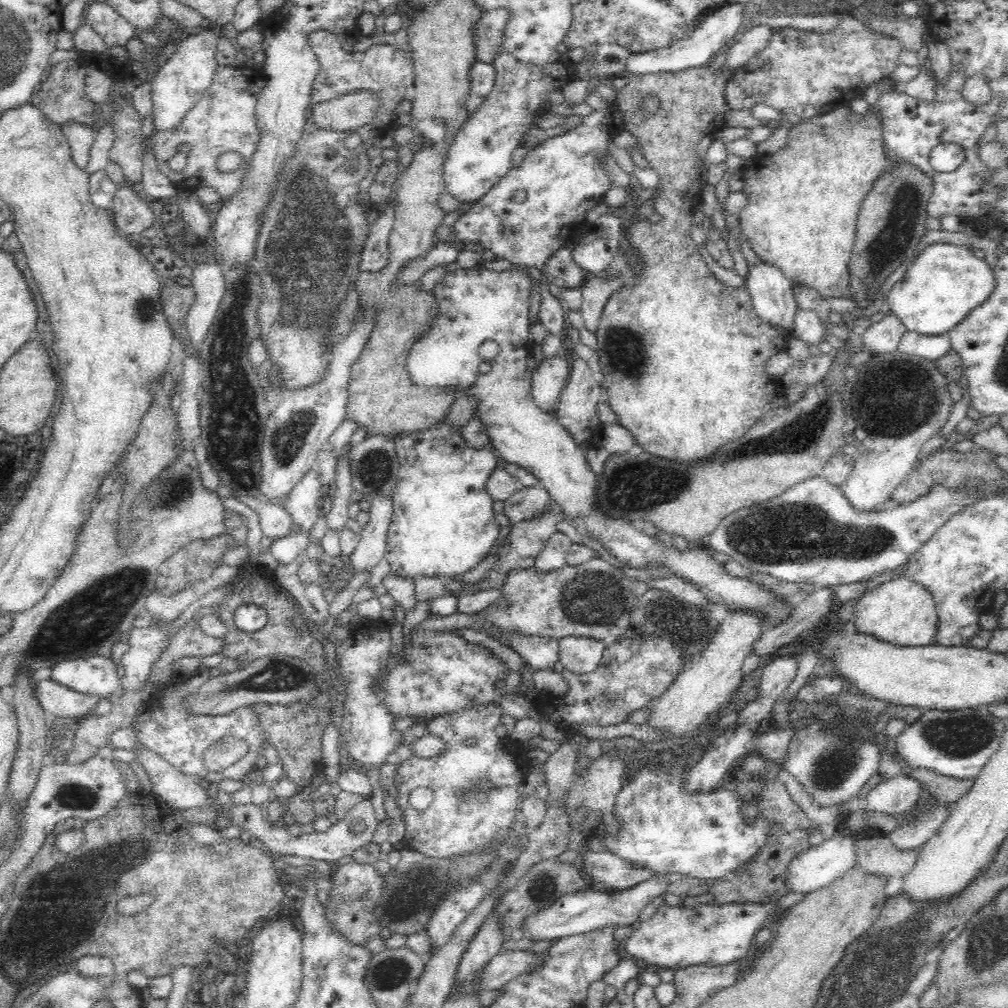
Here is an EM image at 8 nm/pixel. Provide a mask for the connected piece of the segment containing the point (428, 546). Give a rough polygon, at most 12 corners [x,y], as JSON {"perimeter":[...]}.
{"perimeter":[[442,420],[394,440],[384,558],[462,576],[497,546],[498,454]]}

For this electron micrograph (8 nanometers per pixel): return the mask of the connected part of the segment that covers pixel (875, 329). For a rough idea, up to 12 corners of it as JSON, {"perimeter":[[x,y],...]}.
{"perimeter":[[890,313],[862,334],[872,354],[897,351],[906,332]]}

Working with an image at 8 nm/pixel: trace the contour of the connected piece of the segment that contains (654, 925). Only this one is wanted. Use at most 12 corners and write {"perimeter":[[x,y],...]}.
{"perimeter":[[663,903],[621,942],[641,965],[726,966],[756,947],[758,903]]}

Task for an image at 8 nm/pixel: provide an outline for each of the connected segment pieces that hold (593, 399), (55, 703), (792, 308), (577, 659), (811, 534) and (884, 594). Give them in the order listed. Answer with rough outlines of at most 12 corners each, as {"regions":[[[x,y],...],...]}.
{"regions":[[[574,352],[572,373],[554,408],[586,452],[601,447],[603,390]],[[50,678],[36,680],[48,716],[80,719],[100,702]],[[762,261],[743,277],[762,323],[794,337],[791,281]],[[559,639],[560,662],[578,674],[600,666],[602,641]],[[825,478],[723,518],[704,543],[812,588],[902,566],[986,496],[935,487],[862,510]],[[903,576],[862,595],[852,625],[903,647],[936,645],[936,603]]]}

